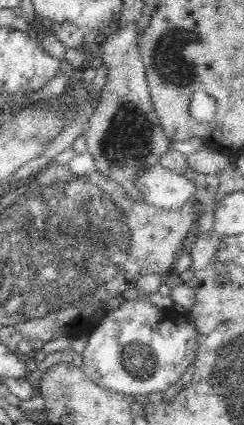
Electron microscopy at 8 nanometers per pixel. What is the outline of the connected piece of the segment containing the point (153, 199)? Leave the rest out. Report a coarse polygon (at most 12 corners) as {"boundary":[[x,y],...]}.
{"boundary":[[160,163],[134,183],[142,201],[166,210],[195,198],[194,181]]}

